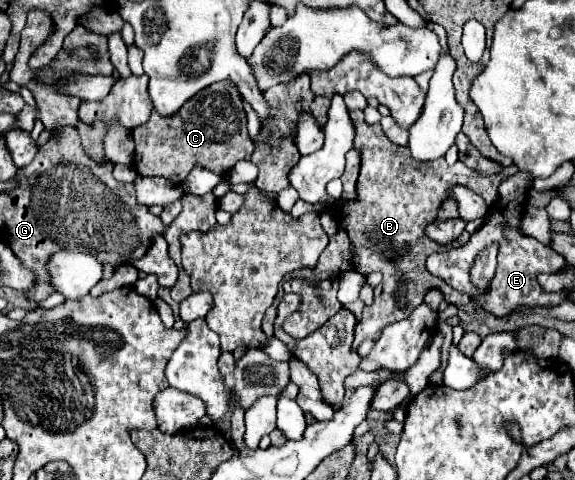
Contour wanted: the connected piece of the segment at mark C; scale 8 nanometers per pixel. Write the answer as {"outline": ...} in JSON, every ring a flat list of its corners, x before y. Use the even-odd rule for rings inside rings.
{"outline":[[231,80,203,88,173,116,159,116,153,110,149,122,133,130,133,140,135,150,139,146,139,158,133,154,135,170,143,176,163,176,173,184,181,184,195,164,225,176,239,160,251,158,253,154,243,98]]}

